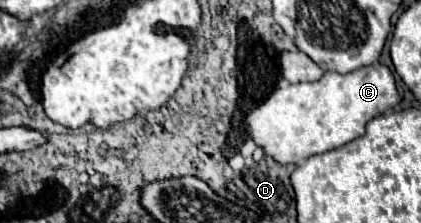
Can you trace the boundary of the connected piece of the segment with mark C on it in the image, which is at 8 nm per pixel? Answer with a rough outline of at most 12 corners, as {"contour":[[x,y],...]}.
{"contour":[[387,66],[280,79],[247,112],[279,164],[345,146],[399,104]]}

